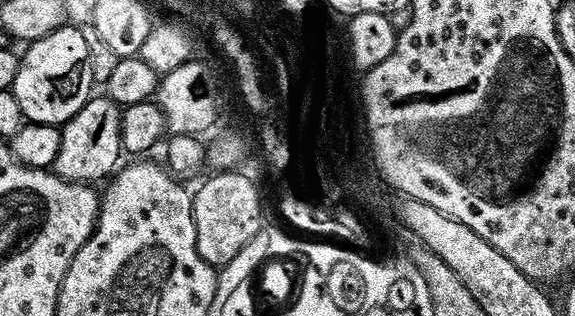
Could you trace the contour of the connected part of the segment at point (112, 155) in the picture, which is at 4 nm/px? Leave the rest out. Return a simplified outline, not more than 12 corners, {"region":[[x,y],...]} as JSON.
{"region":[[93,96],[63,126],[56,176],[96,183],[121,164],[121,106]]}

